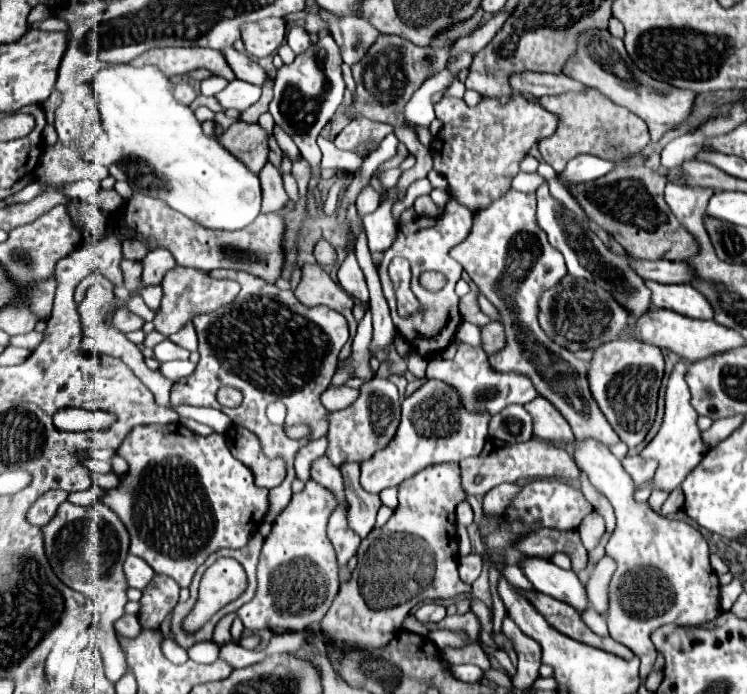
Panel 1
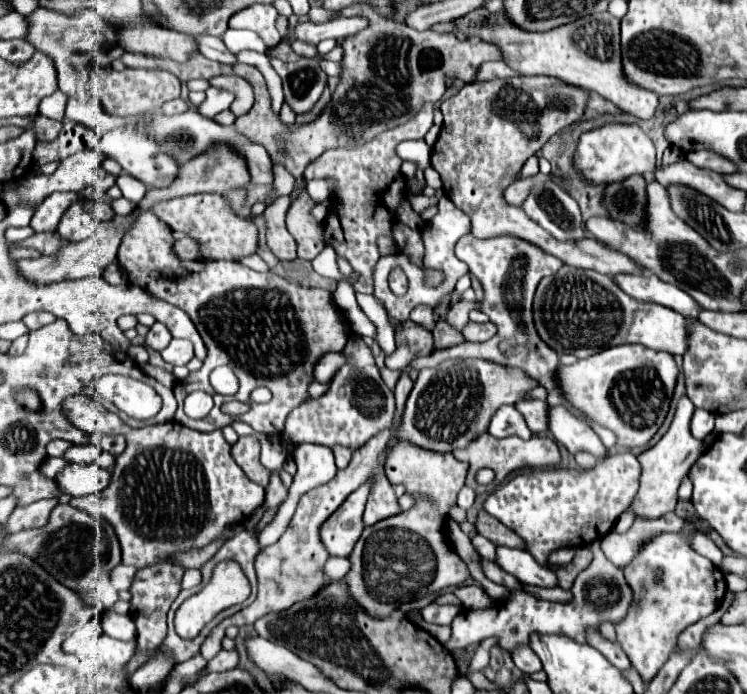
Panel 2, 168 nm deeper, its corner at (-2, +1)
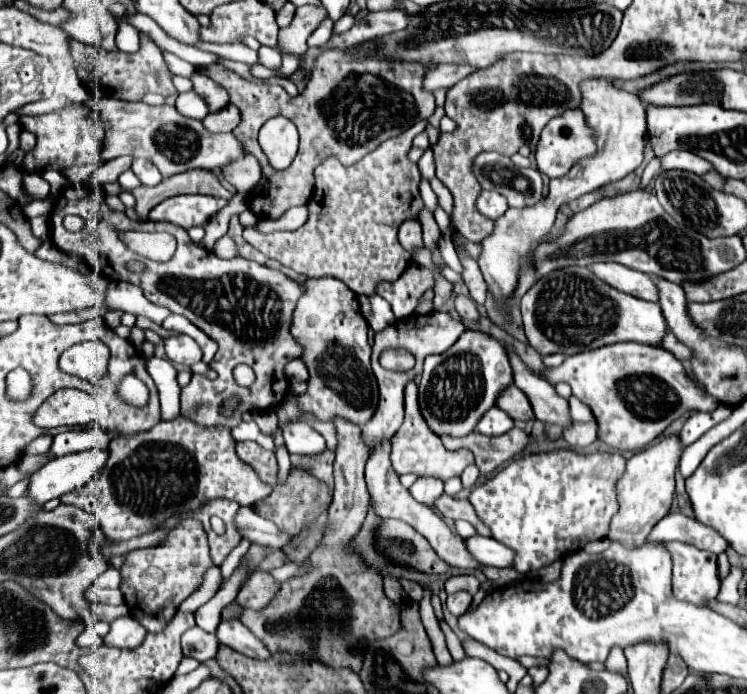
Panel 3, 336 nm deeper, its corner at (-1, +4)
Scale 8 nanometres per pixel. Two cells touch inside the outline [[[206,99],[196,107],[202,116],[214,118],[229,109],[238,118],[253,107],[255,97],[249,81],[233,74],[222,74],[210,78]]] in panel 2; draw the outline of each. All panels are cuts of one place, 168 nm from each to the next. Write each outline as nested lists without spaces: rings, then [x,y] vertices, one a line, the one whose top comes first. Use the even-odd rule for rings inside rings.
[[[222,74],[210,78],[210,86],[217,89],[227,89],[231,93],[235,93],[236,100],[232,102],[230,111],[238,118],[246,115],[253,107],[255,97],[253,88],[249,81],[240,76],[233,74]]]
[[[209,87],[206,91],[206,99],[202,104],[196,107],[196,110],[202,116],[214,118],[221,111],[230,109],[232,102],[236,100],[235,93],[227,91],[227,89],[217,89]]]

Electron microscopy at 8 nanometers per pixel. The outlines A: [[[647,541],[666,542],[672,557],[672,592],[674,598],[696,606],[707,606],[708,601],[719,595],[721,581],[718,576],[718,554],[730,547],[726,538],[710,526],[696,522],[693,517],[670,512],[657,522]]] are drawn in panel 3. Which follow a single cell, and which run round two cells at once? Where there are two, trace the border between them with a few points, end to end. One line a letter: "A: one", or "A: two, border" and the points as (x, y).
A: two, border (666, 542), (671, 540), (684, 541), (703, 550), (712, 551), (717, 555)

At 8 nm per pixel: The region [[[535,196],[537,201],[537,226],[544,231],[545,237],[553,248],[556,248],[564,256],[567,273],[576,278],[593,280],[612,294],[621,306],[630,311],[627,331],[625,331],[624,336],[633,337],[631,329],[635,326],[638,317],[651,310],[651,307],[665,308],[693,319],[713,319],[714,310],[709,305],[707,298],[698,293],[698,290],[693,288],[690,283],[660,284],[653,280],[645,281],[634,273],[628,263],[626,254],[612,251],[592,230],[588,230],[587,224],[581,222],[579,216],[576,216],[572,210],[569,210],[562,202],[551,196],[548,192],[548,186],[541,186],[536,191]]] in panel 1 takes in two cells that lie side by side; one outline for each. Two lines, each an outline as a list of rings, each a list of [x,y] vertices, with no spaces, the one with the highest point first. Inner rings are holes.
[[[541,186],[536,191],[535,196],[537,201],[537,226],[544,231],[545,237],[553,248],[556,248],[564,256],[567,273],[576,278],[593,280],[612,294],[621,306],[627,308],[630,311],[630,317],[624,336],[632,338],[633,332],[631,332],[631,329],[635,326],[638,317],[651,310],[651,293],[650,289],[646,287],[645,279],[634,273],[628,263],[626,254],[612,251],[592,230],[588,230],[587,224],[581,222],[579,216],[566,208],[562,202],[553,198],[548,192],[548,186]]]
[[[653,280],[645,283],[650,289],[651,307],[665,308],[693,319],[713,319],[714,310],[707,298],[698,293],[690,283],[660,284]]]

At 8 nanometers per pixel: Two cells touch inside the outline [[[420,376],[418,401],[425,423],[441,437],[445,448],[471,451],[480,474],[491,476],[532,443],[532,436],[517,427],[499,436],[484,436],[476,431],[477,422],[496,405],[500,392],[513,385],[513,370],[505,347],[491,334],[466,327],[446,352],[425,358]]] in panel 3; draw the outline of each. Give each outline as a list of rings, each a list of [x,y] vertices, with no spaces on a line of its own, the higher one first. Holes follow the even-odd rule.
[[[469,326],[446,352],[425,358],[420,376],[418,401],[422,418],[440,437],[462,437],[476,431],[477,422],[496,405],[500,392],[513,385],[513,370],[505,347],[491,334]]]
[[[513,427],[499,436],[484,436],[474,431],[467,436],[441,437],[442,444],[449,450],[466,449],[474,454],[480,474],[491,476],[501,466],[522,454],[533,441],[532,436],[520,428]]]

